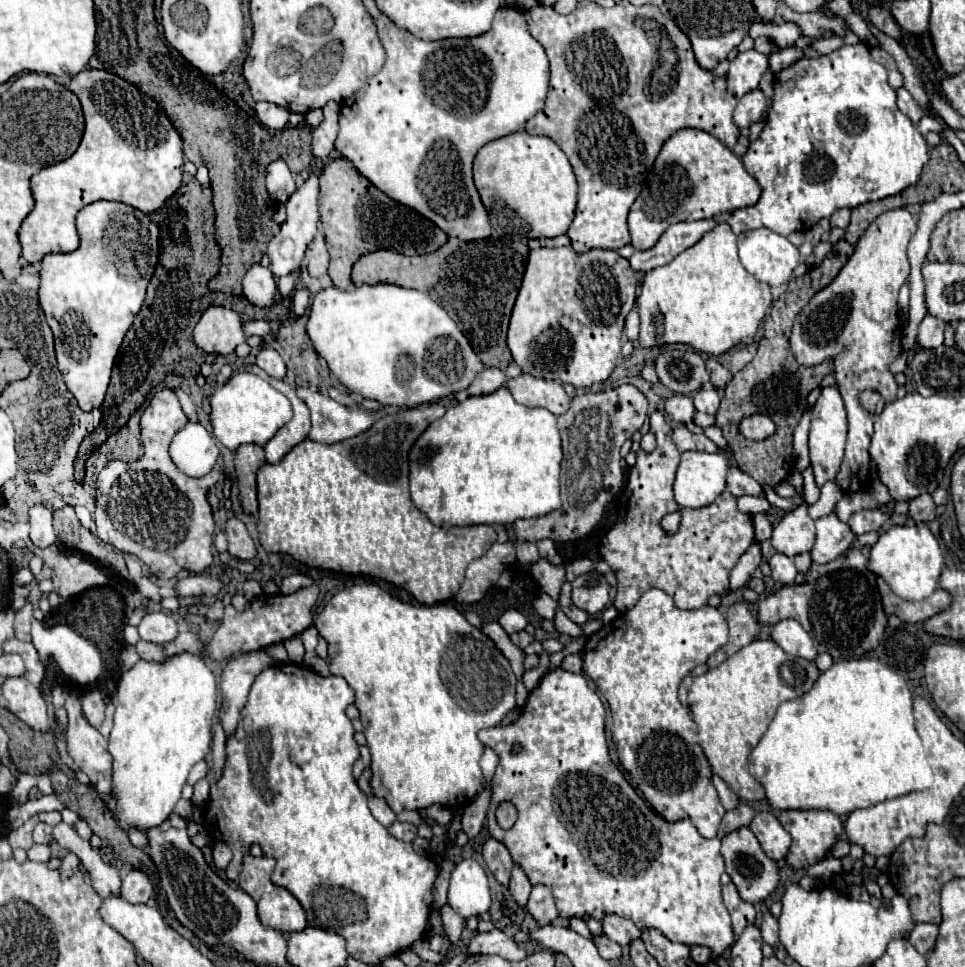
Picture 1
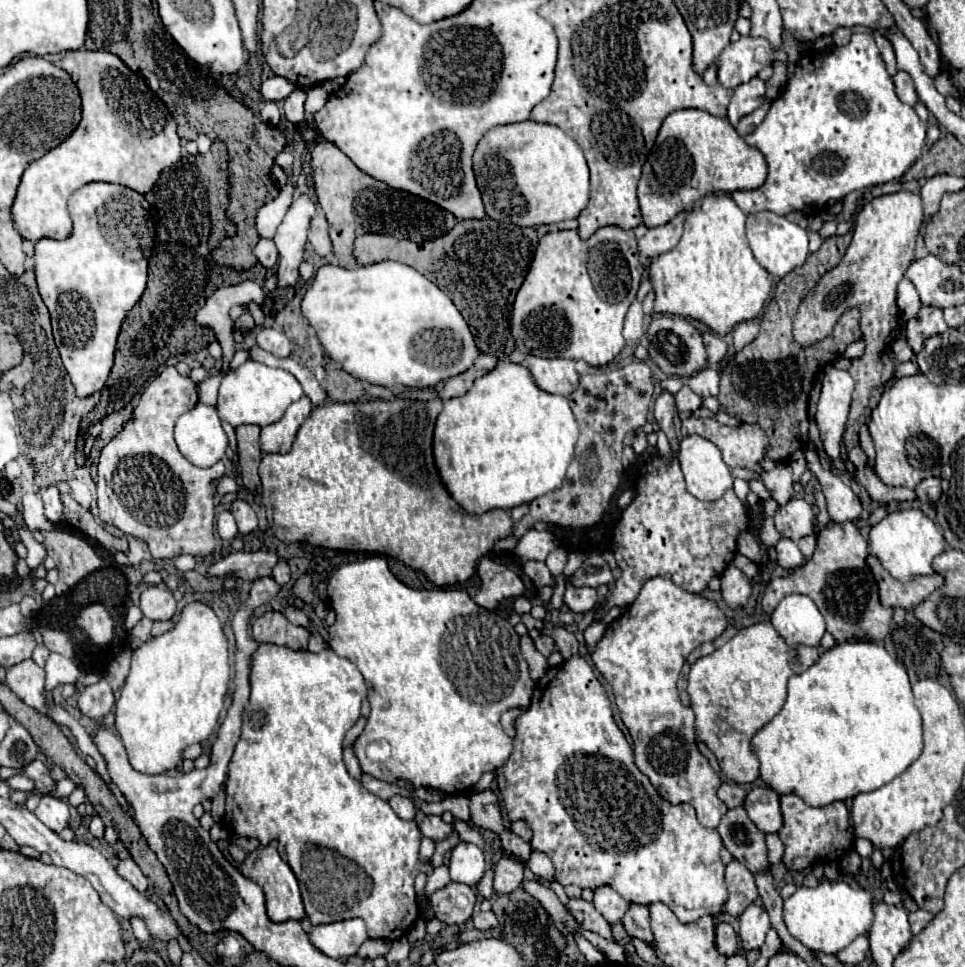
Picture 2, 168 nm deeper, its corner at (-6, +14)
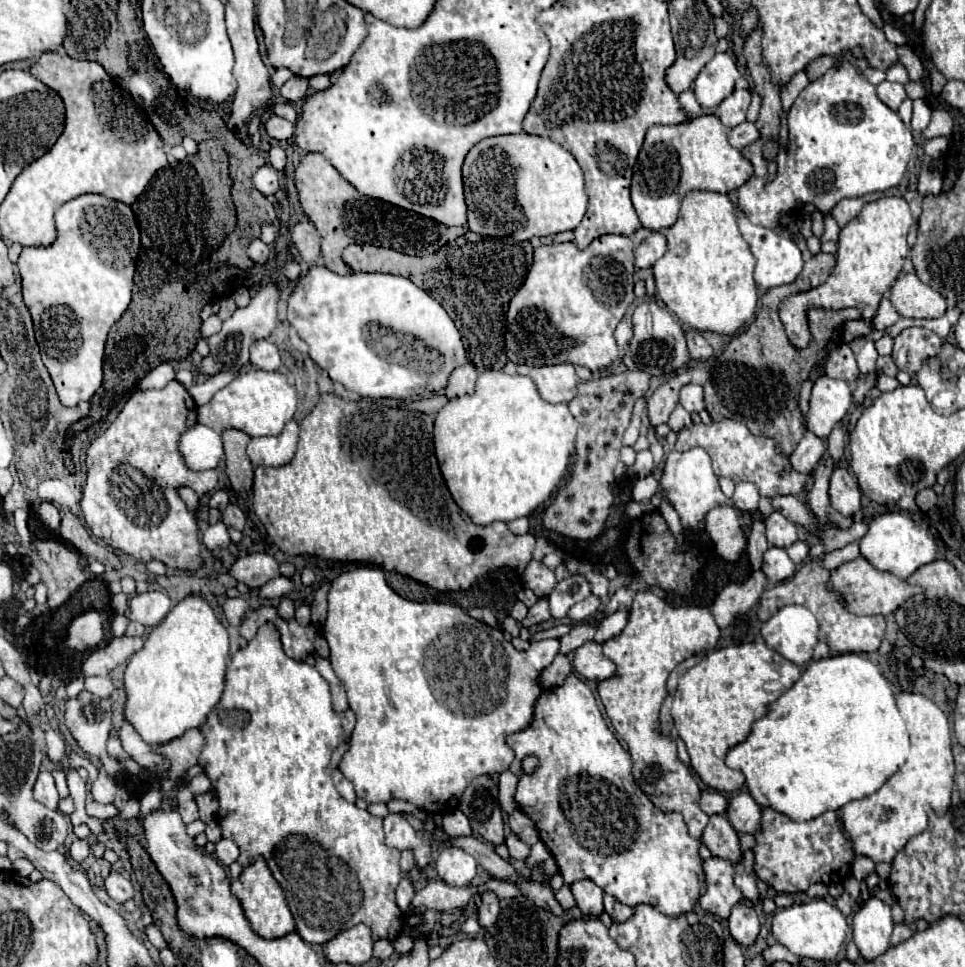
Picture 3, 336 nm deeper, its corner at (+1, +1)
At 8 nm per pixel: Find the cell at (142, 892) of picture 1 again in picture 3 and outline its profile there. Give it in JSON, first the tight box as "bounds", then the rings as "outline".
{"bounds":[103,872,133,904],"outline":[[[109,872],[109,876],[103,882],[103,888],[119,904],[123,904],[129,898],[133,898],[133,886],[131,886],[131,882],[123,874],[119,874],[119,872]]]}

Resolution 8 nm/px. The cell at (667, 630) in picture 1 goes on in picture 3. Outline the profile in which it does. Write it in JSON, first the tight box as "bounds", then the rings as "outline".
{"bounds":[599,592,719,840],"outline":[[[637,592],[633,608],[629,612],[629,622],[623,628],[623,632],[603,644],[603,654],[617,664],[617,676],[605,680],[599,684],[599,696],[607,710],[607,716],[615,728],[615,732],[627,742],[629,754],[633,760],[633,778],[637,786],[649,796],[649,800],[661,810],[661,812],[679,812],[685,818],[685,824],[689,828],[691,838],[699,840],[703,834],[703,828],[709,822],[709,816],[699,808],[699,786],[691,774],[691,770],[679,760],[677,746],[673,738],[659,734],[659,708],[667,696],[665,682],[671,674],[671,670],[681,664],[685,658],[699,654],[703,650],[713,650],[719,642],[719,626],[715,624],[713,614],[705,606],[669,606],[665,600],[651,592]]]}

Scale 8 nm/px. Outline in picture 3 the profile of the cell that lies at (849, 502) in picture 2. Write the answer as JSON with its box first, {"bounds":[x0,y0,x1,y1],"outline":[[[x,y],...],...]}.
{"bounds":[829,466,861,516],"outline":[[[837,466],[833,470],[829,496],[831,496],[831,506],[839,510],[843,516],[853,516],[861,508],[861,490],[857,486],[857,478],[847,468]]]}

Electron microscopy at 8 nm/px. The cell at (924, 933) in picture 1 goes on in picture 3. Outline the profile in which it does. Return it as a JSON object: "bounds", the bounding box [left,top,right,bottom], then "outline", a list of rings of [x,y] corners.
{"bounds":[891,924,911,944],"outline":[[[895,924],[893,928],[893,934],[891,934],[891,944],[901,944],[905,942],[907,938],[911,938],[911,928],[907,924]]]}

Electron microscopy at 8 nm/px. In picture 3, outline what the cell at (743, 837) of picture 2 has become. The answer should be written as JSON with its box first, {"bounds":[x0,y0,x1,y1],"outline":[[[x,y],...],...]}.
{"bounds":[701,814,741,862],"outline":[[[715,814],[709,818],[709,824],[703,830],[701,842],[709,848],[713,856],[725,858],[729,862],[741,860],[741,848],[739,848],[739,836],[729,824],[725,814]]]}

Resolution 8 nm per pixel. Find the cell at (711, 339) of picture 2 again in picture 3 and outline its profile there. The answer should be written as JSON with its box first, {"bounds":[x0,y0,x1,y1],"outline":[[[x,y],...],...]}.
{"bounds":[685,328,713,360],"outline":[[[687,328],[685,330],[685,338],[687,338],[687,348],[689,348],[691,358],[695,358],[695,360],[707,360],[713,354],[713,348],[709,346],[709,342],[697,330]]]}

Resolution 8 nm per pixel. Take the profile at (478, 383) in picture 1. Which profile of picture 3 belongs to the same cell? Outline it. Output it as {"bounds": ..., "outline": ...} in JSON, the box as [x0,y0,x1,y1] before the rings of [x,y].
{"bounds":[449,364,477,396],"outline":[[[463,364],[459,368],[455,368],[451,380],[449,380],[449,388],[461,396],[461,394],[473,394],[475,392],[475,378],[477,378],[477,370],[473,364]]]}

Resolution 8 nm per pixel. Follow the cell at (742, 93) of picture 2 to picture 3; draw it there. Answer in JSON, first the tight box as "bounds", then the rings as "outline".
{"bounds":[715,90,751,128],"outline":[[[733,90],[715,110],[717,118],[727,126],[733,128],[745,120],[745,112],[751,102],[751,92],[749,90]]]}

